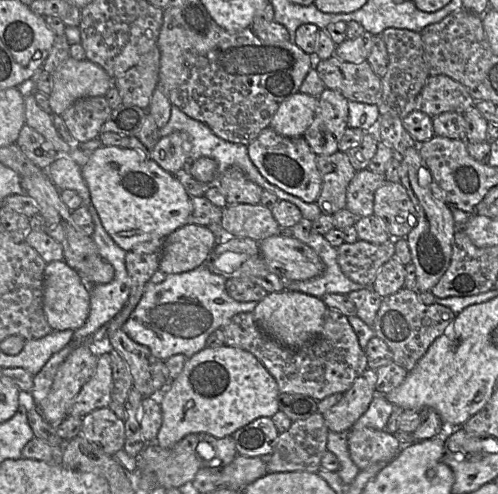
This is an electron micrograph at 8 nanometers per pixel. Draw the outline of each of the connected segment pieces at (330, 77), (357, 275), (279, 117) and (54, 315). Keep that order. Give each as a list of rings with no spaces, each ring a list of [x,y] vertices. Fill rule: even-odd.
[[[332,56],[321,60],[316,68],[326,88],[342,94],[348,101],[378,105],[382,86],[367,60],[345,62]]]
[[[395,239],[382,244],[364,240],[343,242],[337,251],[337,262],[343,273],[352,281],[370,287],[381,267],[395,256]]]
[[[298,91],[280,104],[270,122],[270,128],[285,137],[303,137],[317,106],[318,97]]]
[[[64,260],[46,264],[43,310],[52,330],[76,330],[84,325],[90,310],[90,288]]]

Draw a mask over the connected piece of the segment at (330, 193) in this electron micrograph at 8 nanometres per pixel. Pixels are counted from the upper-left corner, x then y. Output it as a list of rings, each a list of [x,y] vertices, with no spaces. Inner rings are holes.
[[[345,152],[316,157],[321,175],[321,192],[316,204],[322,214],[333,215],[346,207],[347,188],[357,172]]]

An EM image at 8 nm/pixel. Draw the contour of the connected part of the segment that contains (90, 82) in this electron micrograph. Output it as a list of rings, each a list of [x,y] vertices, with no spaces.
[[[68,57],[52,73],[50,110],[61,115],[76,100],[104,96],[113,85],[114,79],[98,64]]]

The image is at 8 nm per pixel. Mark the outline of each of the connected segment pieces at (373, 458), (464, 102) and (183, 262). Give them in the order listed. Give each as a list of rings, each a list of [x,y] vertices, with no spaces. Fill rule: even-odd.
[[[352,428],[347,442],[350,458],[360,471],[379,462],[390,462],[399,453],[398,440],[386,430]]]
[[[430,75],[416,98],[415,110],[433,119],[444,112],[463,114],[475,102],[458,81],[445,75]]]
[[[186,224],[163,240],[158,270],[177,274],[204,264],[216,245],[214,233],[206,226]]]

